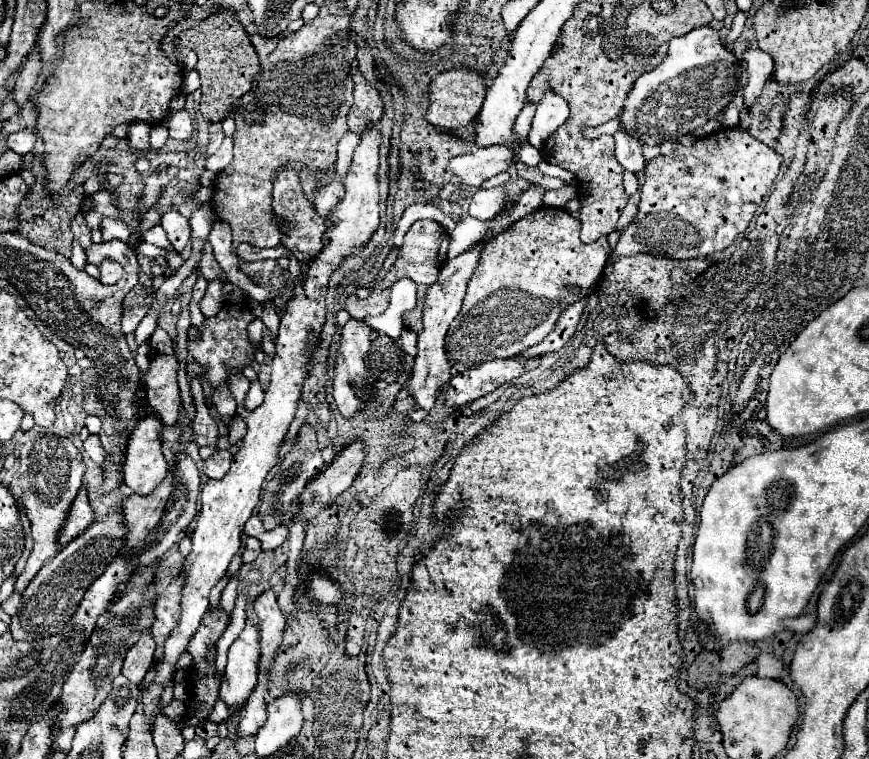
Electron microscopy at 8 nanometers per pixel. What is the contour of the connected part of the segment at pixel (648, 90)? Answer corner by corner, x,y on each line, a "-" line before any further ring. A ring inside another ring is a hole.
710,25
696,27
688,35
672,39
666,59
656,69
636,79
620,111
622,129
644,145
658,145
662,141
692,135
722,111
722,125
736,127
740,119
738,109
734,105
728,107
728,103
742,89
740,79
740,61
722,45
718,31

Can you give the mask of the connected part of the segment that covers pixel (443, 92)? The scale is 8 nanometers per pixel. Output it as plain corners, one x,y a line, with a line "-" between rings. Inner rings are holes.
468,67
444,71
444,73
436,75
436,79
430,83
430,105
426,109
424,119
428,119
428,123
440,131
464,129
478,115
482,101
484,101
484,95
486,95
486,85
482,81
480,73
470,71

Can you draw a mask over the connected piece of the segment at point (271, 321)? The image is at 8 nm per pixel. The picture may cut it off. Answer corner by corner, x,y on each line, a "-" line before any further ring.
266,301
264,303
264,311
262,311
262,317
260,317
262,321
264,321
264,325
272,331
272,339
276,339
276,331
278,331
278,323
280,323
280,317
278,317
278,313
276,313
276,309

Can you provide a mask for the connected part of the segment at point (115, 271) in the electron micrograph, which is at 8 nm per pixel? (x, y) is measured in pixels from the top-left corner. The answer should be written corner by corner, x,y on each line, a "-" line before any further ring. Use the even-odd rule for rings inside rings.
106,259
106,261
100,265
100,271
102,271
100,281
102,281
102,283
106,283
106,285
116,283
116,281
124,275
122,265
120,265
120,263
116,263
116,261
110,261
110,259

